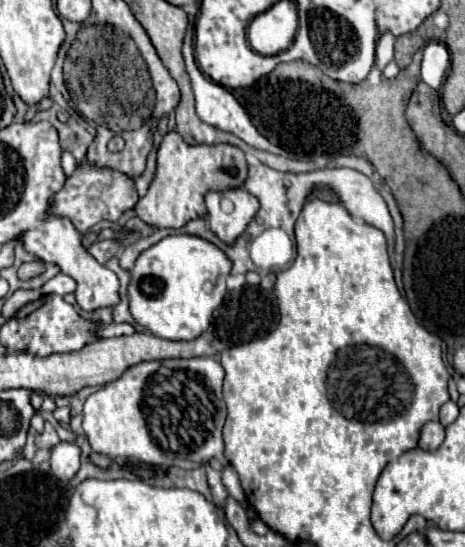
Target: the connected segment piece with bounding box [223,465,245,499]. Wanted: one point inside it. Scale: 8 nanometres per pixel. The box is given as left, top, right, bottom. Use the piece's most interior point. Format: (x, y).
(230, 478)

